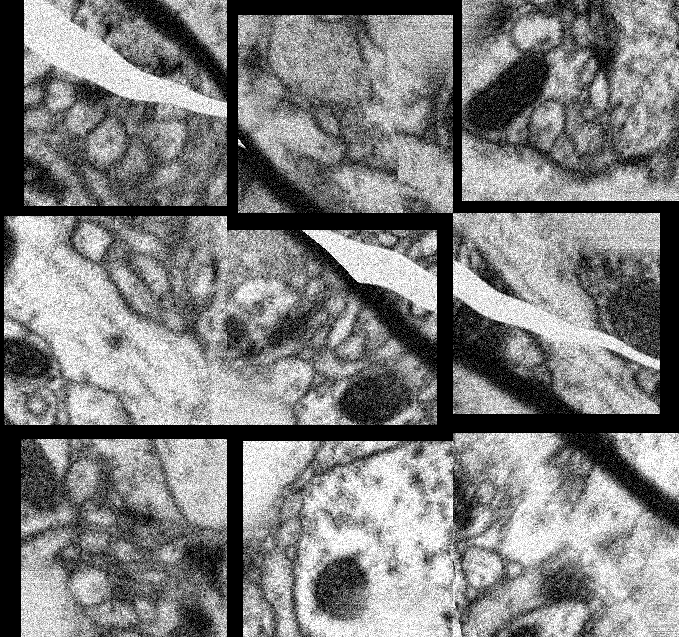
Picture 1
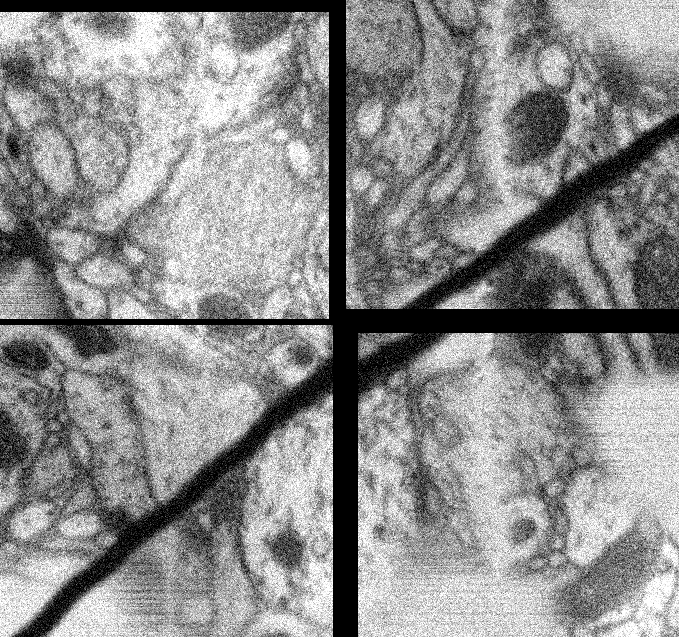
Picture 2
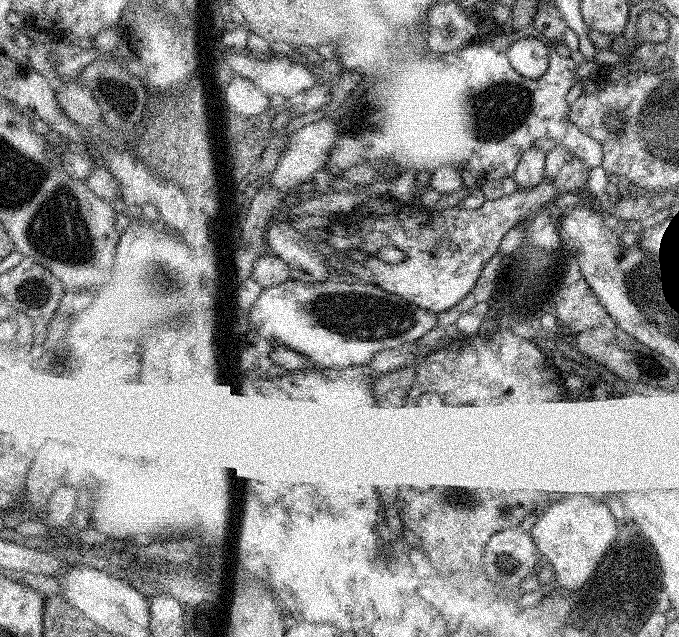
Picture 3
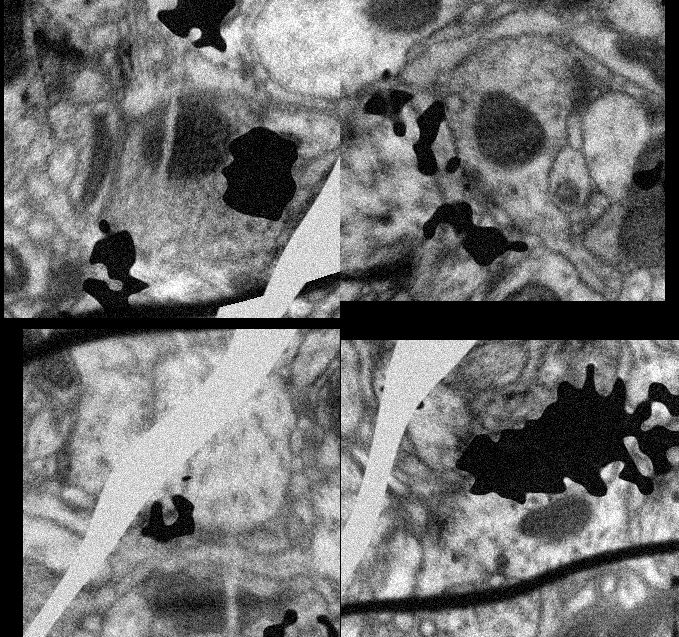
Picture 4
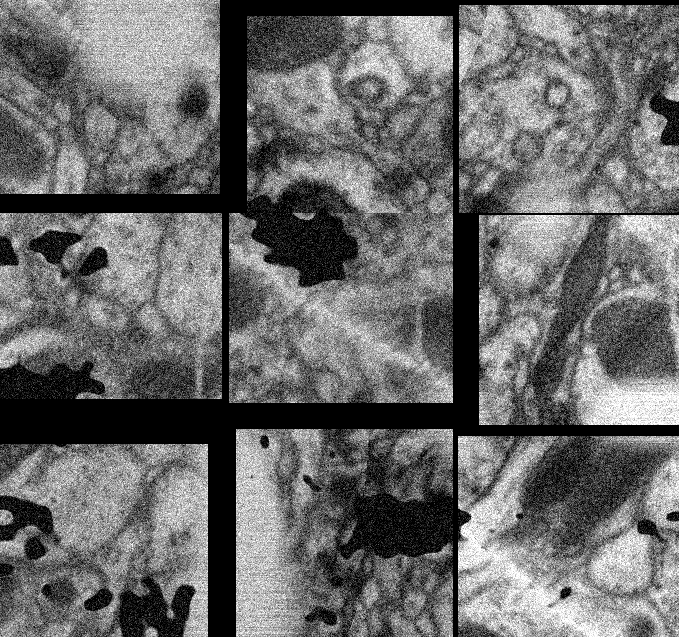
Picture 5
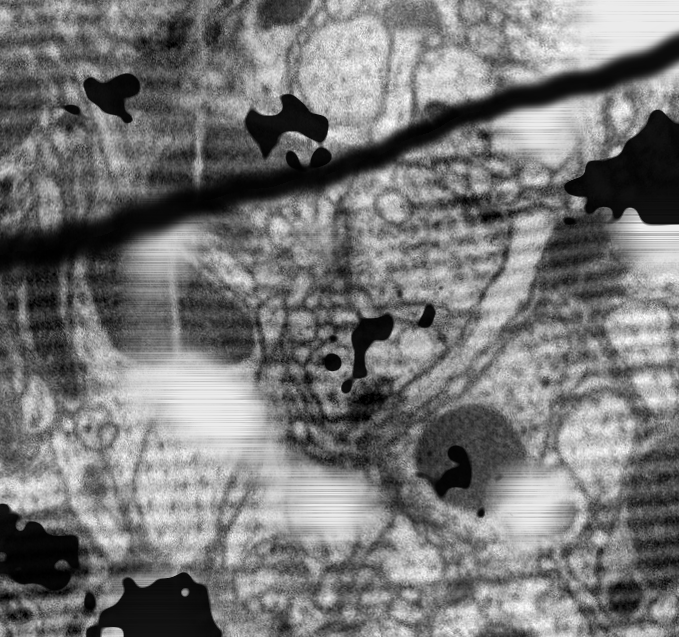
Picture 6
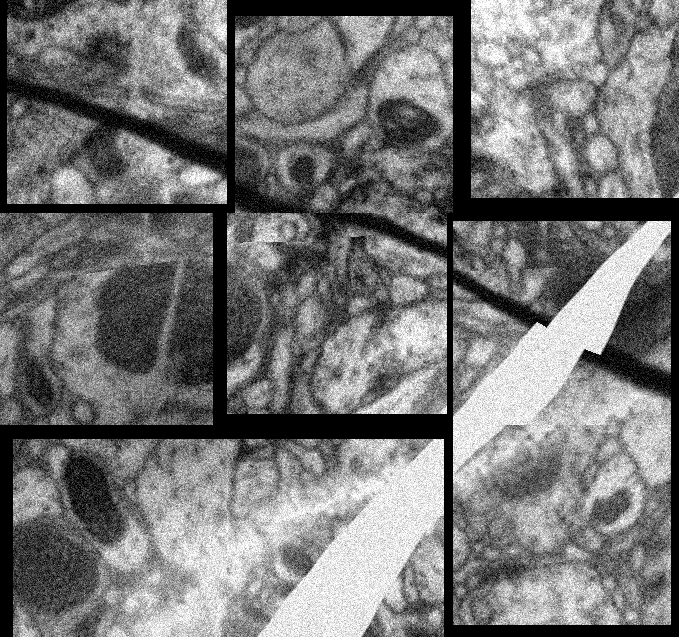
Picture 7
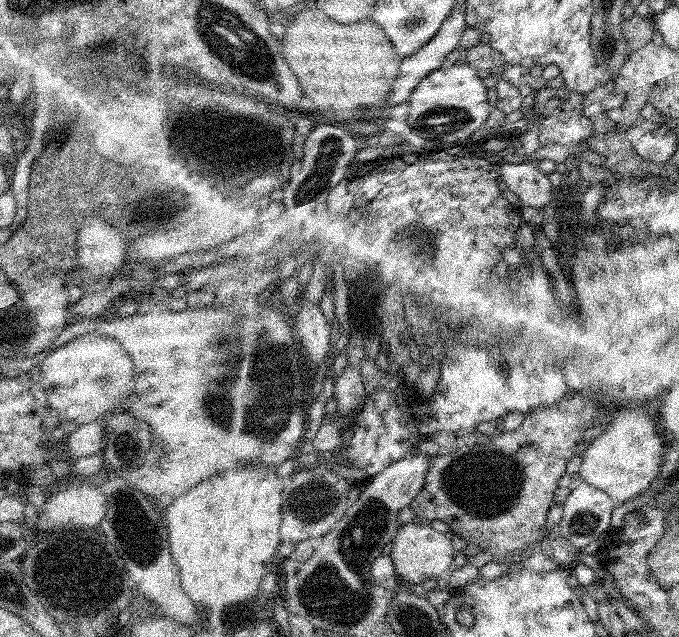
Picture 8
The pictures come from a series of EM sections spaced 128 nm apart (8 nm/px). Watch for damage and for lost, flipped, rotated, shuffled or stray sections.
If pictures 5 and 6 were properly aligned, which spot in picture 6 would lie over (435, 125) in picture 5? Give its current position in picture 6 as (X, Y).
(611, 557)

